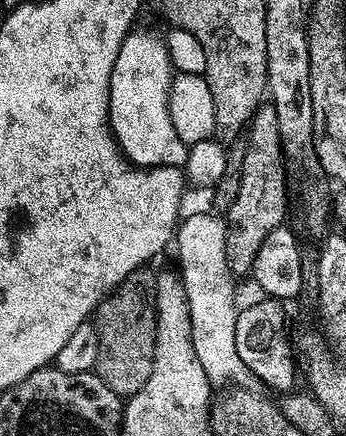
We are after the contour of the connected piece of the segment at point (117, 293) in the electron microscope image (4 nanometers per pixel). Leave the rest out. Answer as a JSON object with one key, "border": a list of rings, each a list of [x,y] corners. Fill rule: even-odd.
{"border":[[[147,266],[136,268],[96,306],[94,326],[98,341],[98,357],[94,374],[114,393],[131,397],[150,381],[156,348],[156,276]]]}

